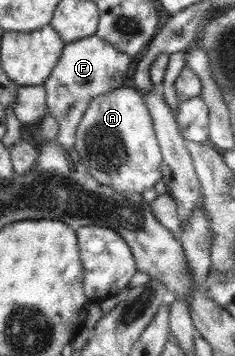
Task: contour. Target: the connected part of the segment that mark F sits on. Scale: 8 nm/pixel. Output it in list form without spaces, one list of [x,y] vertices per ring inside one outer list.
[[[96,34],[66,43],[52,73],[42,84],[45,87],[47,113],[58,122],[56,141],[70,150],[75,145],[75,133],[90,102],[100,95],[124,85],[132,58],[116,49]]]

